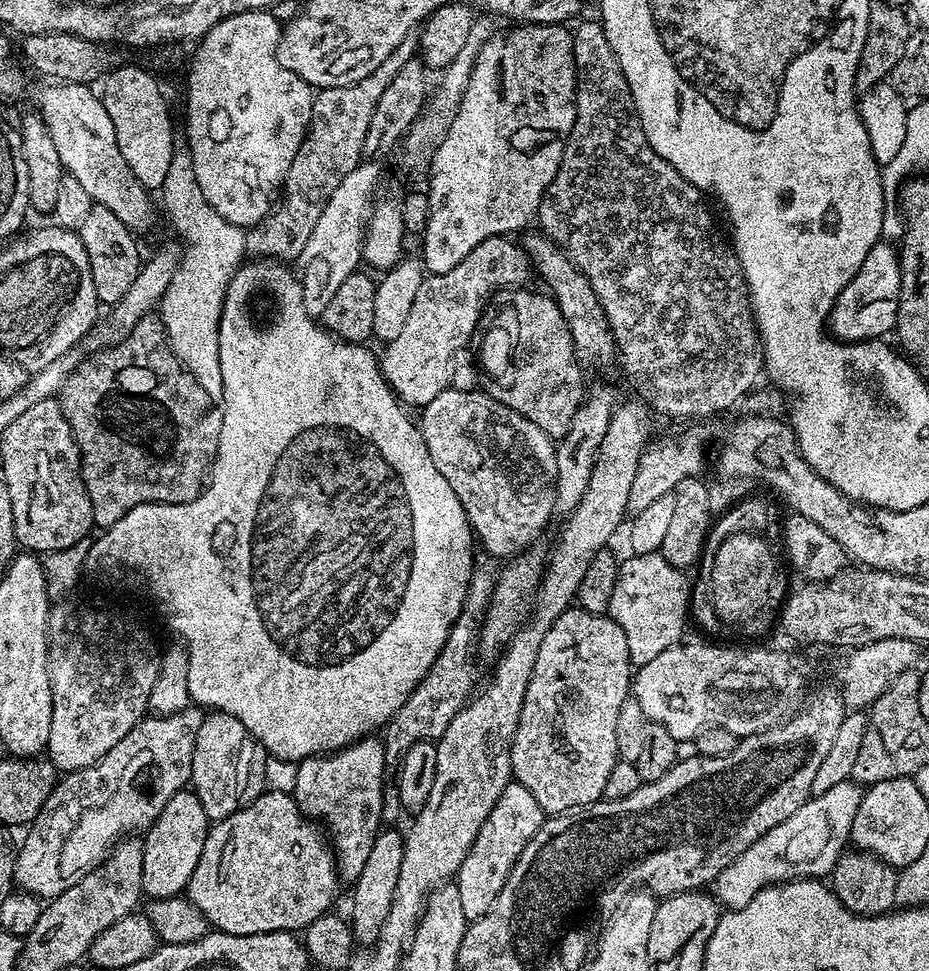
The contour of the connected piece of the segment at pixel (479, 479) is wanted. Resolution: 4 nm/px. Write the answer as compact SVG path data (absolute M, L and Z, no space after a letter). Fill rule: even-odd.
M449 386L434 398L434 402L423 405L421 412L424 413L418 419L418 427L424 433L426 450L430 450L434 466L438 466L438 474L442 474L442 478L450 482L454 494L458 494L475 539L479 543L481 540L492 556L511 558L527 549L556 512L558 462L553 437L534 426L530 418L498 402L484 390L460 392Z

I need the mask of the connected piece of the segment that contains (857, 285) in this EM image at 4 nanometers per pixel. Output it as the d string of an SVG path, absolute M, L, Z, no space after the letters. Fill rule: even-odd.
M881 242L875 244L866 254L862 266L846 282L846 286L838 294L832 307L830 317L830 332L835 339L855 342L857 340L874 340L884 338L895 329L898 318L898 298L902 290L902 270L900 269L900 254Z

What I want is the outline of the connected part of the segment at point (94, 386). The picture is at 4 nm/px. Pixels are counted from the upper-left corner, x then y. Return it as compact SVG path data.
M146 315L119 343L88 357L81 359L66 378L58 399L80 451L80 473L92 503L93 525L100 530L109 528L134 506L185 504L198 498L216 459L222 411L180 364L168 344L163 324L155 315Z

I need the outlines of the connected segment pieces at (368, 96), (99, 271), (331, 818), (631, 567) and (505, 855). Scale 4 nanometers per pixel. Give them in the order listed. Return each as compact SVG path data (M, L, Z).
M408 35L366 78L353 85L322 88L313 95L312 120L298 154L294 154L294 162L290 162L283 189L263 220L245 231L245 253L249 257L292 262L302 254L302 246L306 246L306 238L310 238L330 194L334 194L338 182L342 182L342 178L346 178L350 170L362 163L366 130L370 130L370 120L374 118L378 98L382 98L386 86L390 86L398 70L402 70L406 62L413 60L417 52L417 37Z
M93 204L88 215L83 219L78 235L82 246L86 246L86 255L90 262L91 277L94 290L101 305L113 306L130 290L142 265L142 255L136 249L133 229L127 228L114 215L114 210L106 210L106 206Z
M375 735L355 740L336 752L307 756L296 765L298 782L294 782L294 790L290 795L296 799L297 806L305 816L326 829L334 849L339 879L343 883L345 880L348 886L355 885L358 874L362 874L366 857L382 831L386 791L384 768L384 741Z
M659 552L629 557L621 563L607 615L622 626L626 646L630 646L630 658L633 665L639 666L650 662L650 658L658 658L658 654L672 644L681 643L684 623L690 620L690 580Z
M515 782L502 790L502 798L494 802L494 810L490 810L490 818L478 830L478 838L470 846L462 866L456 872L454 883L458 895L462 898L462 911L469 922L482 918L494 906L494 898L502 890L514 862L526 850L526 844L544 825L546 813L534 802L534 794L526 790L526 786Z

